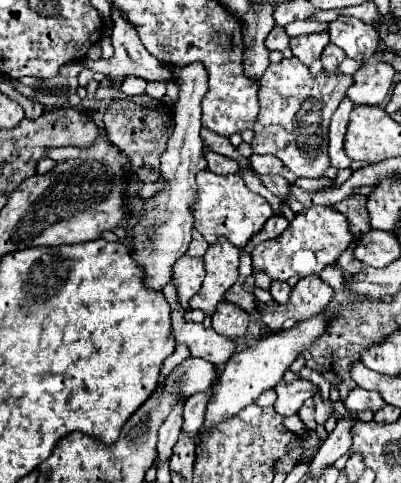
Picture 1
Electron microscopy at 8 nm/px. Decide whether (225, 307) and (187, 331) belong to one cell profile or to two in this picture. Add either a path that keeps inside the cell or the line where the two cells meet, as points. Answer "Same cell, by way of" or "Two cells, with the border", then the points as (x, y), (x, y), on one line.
Two cells, with the border (212, 327), (213, 330), (217, 331), (217, 334), (221, 334), (221, 336), (226, 336), (227, 338), (232, 338), (237, 341)

